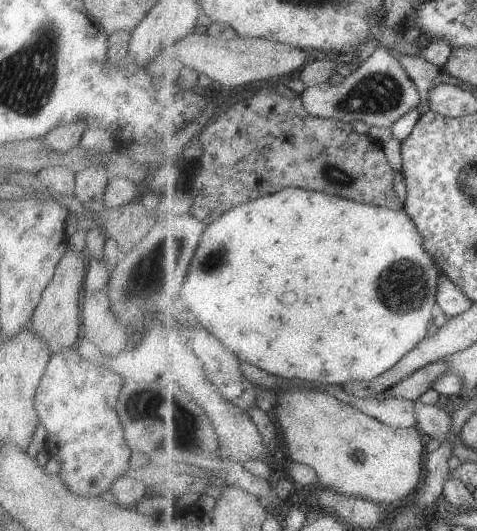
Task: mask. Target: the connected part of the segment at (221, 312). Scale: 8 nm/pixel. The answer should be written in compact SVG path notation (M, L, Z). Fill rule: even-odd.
M294 186L285 187L282 191L259 197L240 204L213 224L207 226L199 241L195 259L192 261L188 277L180 287L181 305L194 315L204 328L226 343L239 357L240 361L252 363L260 369L288 379L300 379L314 385L338 384L343 386L352 380L373 380L410 353L428 335L428 326L435 316L439 275L442 271L435 259L425 247L423 235L420 235L413 217L405 210L391 210L380 206L363 204ZM292 293L294 301L286 303L286 295Z

